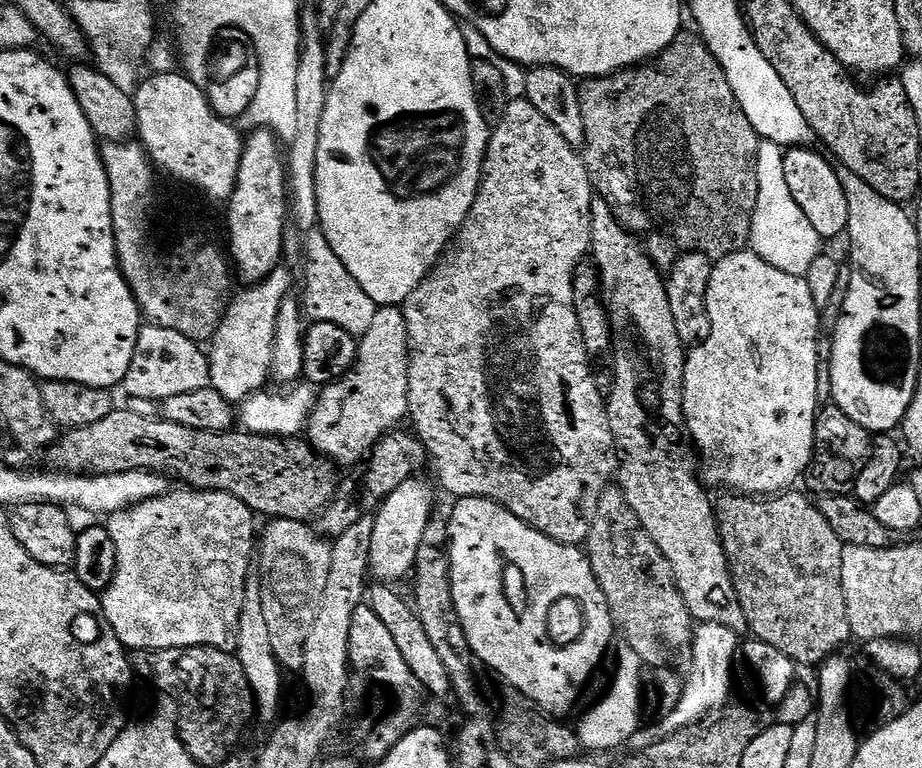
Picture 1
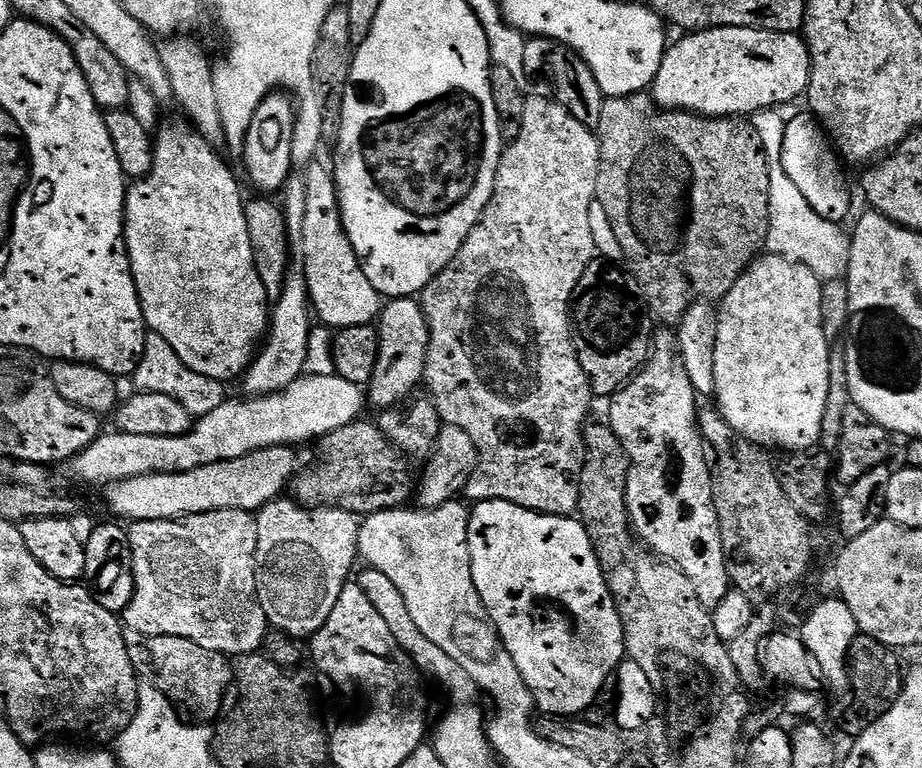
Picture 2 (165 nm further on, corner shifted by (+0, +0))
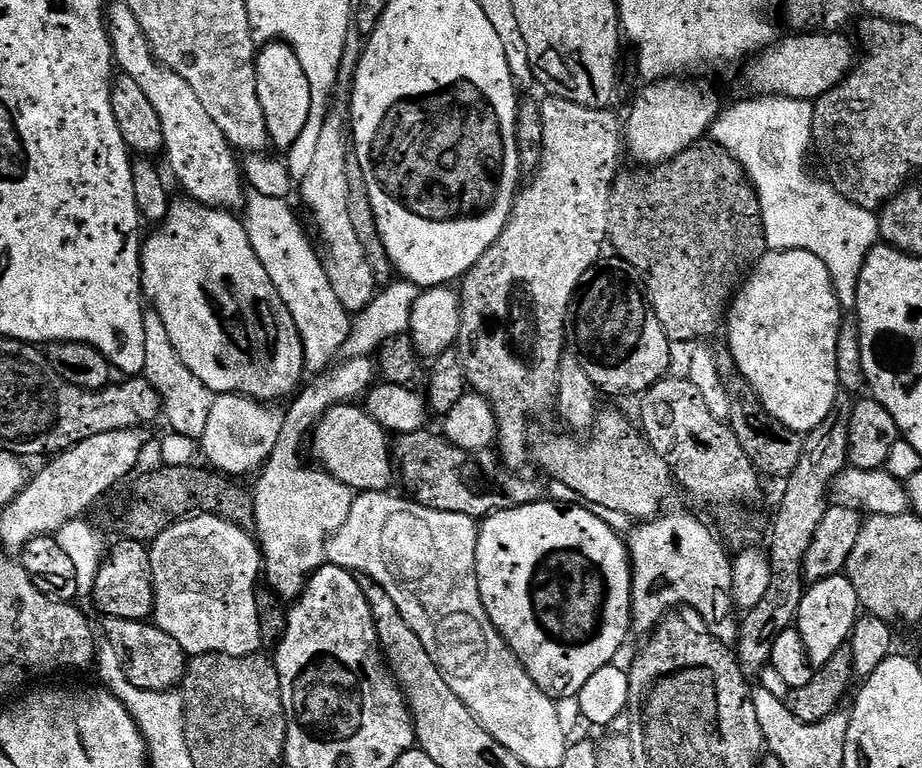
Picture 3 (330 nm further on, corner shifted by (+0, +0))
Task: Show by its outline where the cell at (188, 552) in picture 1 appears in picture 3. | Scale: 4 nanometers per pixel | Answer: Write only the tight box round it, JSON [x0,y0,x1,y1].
[150,514,262,656]

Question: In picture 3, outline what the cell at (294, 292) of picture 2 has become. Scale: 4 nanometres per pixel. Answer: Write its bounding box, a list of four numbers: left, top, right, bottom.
[200,393,284,478]

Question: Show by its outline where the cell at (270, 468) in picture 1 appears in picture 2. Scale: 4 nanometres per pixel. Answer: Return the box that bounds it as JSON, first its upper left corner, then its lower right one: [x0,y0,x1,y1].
[290,419,414,518]

